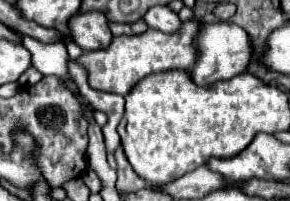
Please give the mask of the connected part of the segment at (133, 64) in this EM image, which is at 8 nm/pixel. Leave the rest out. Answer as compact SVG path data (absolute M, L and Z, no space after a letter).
M189 20L181 26L175 34L165 34L159 30L147 30L141 36L115 36L111 40L111 46L105 50L93 50L83 52L83 56L77 58L77 64L81 64L87 70L89 86L103 92L113 92L125 96L129 88L153 72L169 72L169 70L185 70L193 64L193 38L197 34L197 26L201 20Z

